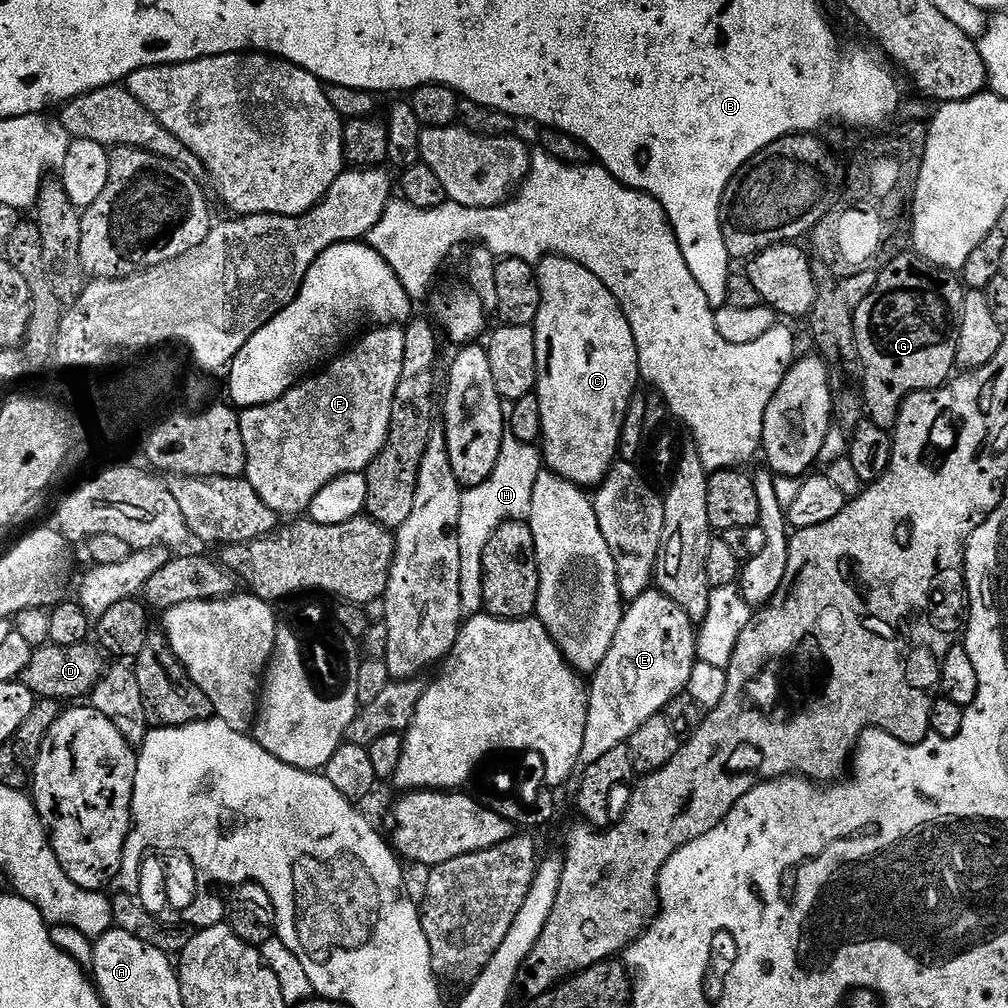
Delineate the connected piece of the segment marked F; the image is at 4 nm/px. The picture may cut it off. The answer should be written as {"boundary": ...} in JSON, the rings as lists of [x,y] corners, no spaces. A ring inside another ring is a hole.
{"boundary":[[[395,324],[373,327],[327,366],[282,394],[282,398],[245,408],[239,413],[242,442],[246,446],[244,476],[250,486],[258,490],[258,498],[262,498],[262,502],[266,502],[277,517],[296,518],[307,513],[310,502],[314,502],[314,494],[318,494],[326,482],[342,474],[364,472],[372,465],[372,460],[388,441],[388,432],[392,428],[394,394],[402,378],[405,354],[406,334],[403,327]]]}

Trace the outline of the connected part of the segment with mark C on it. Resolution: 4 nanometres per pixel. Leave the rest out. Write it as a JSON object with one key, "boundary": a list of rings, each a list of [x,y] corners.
{"boundary":[[[546,256],[539,261],[536,268],[536,277],[540,283],[540,309],[534,325],[536,329],[536,349],[538,350],[538,378],[536,379],[534,395],[538,398],[538,406],[542,406],[542,434],[540,435],[542,460],[547,471],[557,472],[570,483],[579,484],[581,488],[588,490],[593,486],[599,486],[611,470],[612,465],[617,463],[624,415],[630,406],[633,394],[637,392],[638,385],[641,383],[638,346],[634,342],[634,330],[630,330],[630,322],[626,318],[622,306],[614,298],[614,294],[610,294],[610,290],[606,290],[606,286],[602,286],[602,282],[598,282],[598,278],[594,278],[594,274],[590,274],[590,270],[586,270],[586,266],[582,266],[573,260],[567,260],[565,256]]]}

